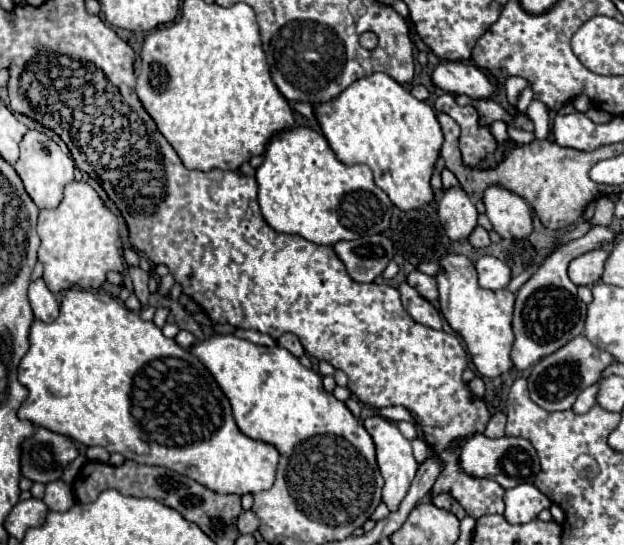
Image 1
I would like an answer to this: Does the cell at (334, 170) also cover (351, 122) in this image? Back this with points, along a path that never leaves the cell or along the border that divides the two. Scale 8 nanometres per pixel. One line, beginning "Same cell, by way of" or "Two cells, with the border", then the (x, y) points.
Two cells, with the border (321, 132), (328, 140), (334, 155), (344, 165), (364, 164), (372, 170), (374, 183), (388, 195), (394, 207)

